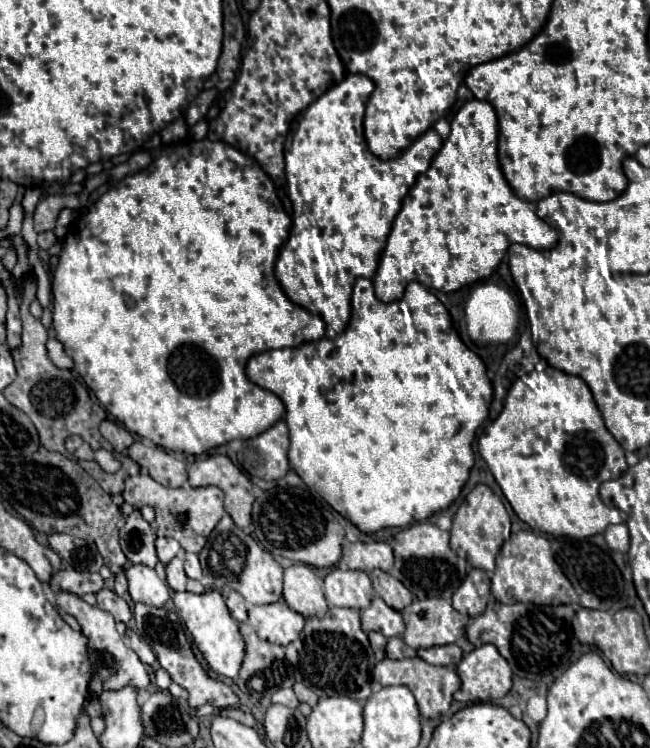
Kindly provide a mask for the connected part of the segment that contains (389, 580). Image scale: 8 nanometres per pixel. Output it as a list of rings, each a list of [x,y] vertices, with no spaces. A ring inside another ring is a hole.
[[[379,569],[371,571],[369,577],[371,577],[371,581],[373,581],[373,587],[375,587],[377,595],[379,595],[389,607],[401,611],[403,607],[411,605],[413,595],[411,595],[411,591],[407,591],[407,587],[405,587],[403,583],[399,583],[399,579],[395,579],[395,577],[391,577],[389,573],[379,571]]]

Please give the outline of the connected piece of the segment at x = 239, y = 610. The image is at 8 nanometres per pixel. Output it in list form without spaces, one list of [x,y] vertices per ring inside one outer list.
[[[229,591],[227,593],[227,607],[229,607],[233,619],[247,621],[247,603],[245,603],[245,599],[237,591]]]

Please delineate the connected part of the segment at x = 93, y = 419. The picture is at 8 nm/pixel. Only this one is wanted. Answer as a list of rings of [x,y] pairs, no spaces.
[[[27,275],[23,281],[23,301],[21,301],[21,323],[23,323],[23,333],[21,333],[21,347],[13,351],[15,367],[17,367],[17,379],[5,387],[3,395],[9,403],[13,403],[17,409],[21,409],[37,427],[39,431],[39,441],[45,449],[49,451],[59,451],[63,455],[69,455],[65,449],[65,439],[71,435],[79,435],[85,439],[91,449],[109,449],[113,451],[111,443],[101,437],[99,433],[99,423],[107,417],[105,409],[89,397],[87,387],[73,377],[71,371],[57,369],[49,357],[47,357],[47,331],[41,325],[39,319],[35,319],[29,313],[29,305],[35,299],[37,291],[37,281],[33,275]]]

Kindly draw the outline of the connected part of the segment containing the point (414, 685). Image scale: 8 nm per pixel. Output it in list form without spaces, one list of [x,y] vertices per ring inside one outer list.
[[[419,657],[401,659],[401,661],[383,659],[381,663],[375,665],[373,681],[379,683],[381,687],[385,687],[385,685],[405,685],[405,687],[409,687],[411,693],[413,693],[415,699],[417,699],[419,713],[421,713],[423,717],[429,717],[429,719],[447,713],[447,711],[449,711],[449,705],[451,705],[453,693],[461,687],[461,681],[459,681],[459,675],[457,675],[455,667],[451,667],[451,665],[449,665],[449,667],[435,667],[435,665],[425,663],[425,661],[419,659]]]

